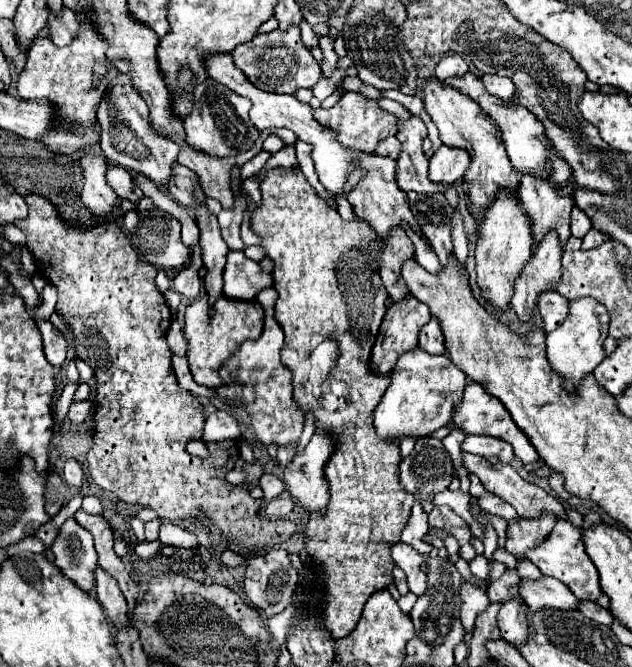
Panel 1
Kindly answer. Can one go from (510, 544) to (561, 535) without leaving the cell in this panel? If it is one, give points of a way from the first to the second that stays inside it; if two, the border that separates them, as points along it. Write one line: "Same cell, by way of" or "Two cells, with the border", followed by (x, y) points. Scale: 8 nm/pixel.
Two cells, with the border (525, 558), (528, 550), (532, 550), (533, 547), (536, 547), (540, 542), (548, 538), (557, 522), (557, 518)

